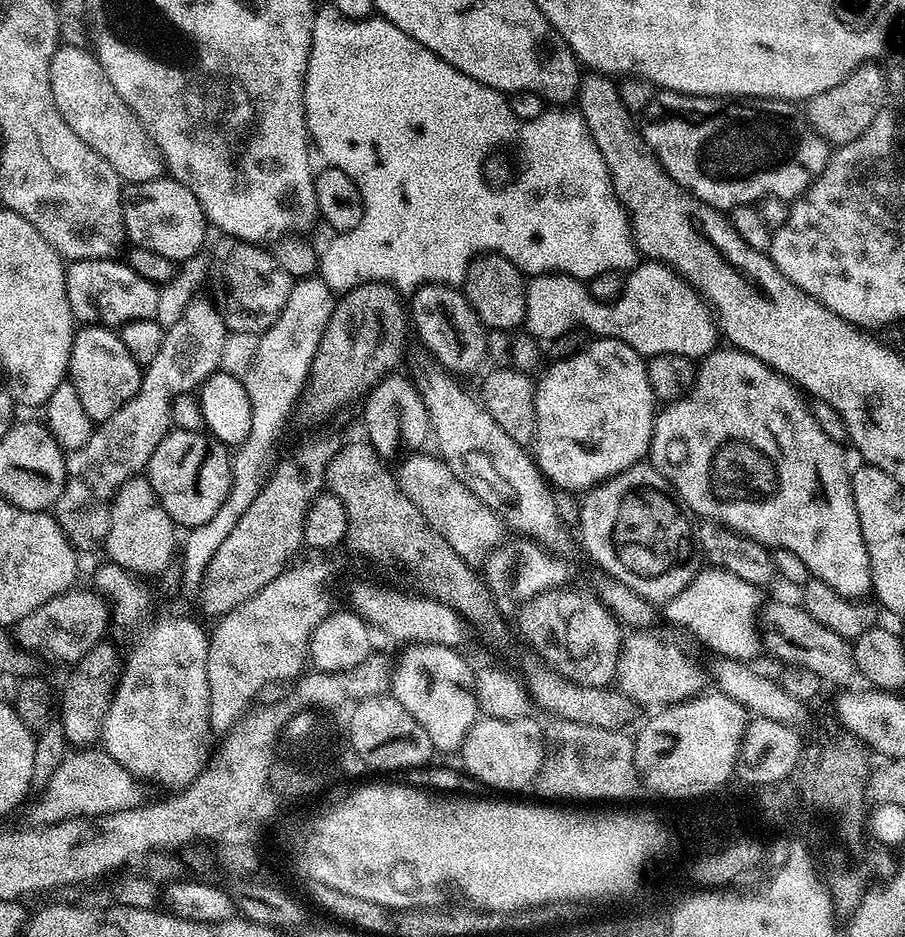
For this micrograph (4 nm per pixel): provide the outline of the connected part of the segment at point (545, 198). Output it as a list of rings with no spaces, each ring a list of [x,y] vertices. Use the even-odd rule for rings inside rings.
[[[331,6],[325,8],[317,7],[314,12],[312,21],[312,45],[310,46],[310,54],[308,55],[308,69],[304,75],[304,119],[308,122],[308,134],[311,143],[320,151],[320,156],[324,159],[323,163],[329,168],[337,168],[342,170],[342,174],[347,174],[354,186],[358,186],[358,194],[362,194],[362,206],[364,213],[362,214],[362,222],[358,222],[358,226],[354,226],[354,230],[336,234],[330,242],[330,248],[325,253],[319,255],[318,275],[320,279],[326,282],[326,286],[330,286],[330,290],[334,294],[343,294],[349,292],[350,289],[358,287],[359,284],[391,284],[397,292],[401,294],[411,294],[423,284],[451,284],[460,286],[464,283],[464,272],[468,269],[468,261],[475,260],[481,254],[495,254],[504,256],[514,267],[520,269],[521,272],[529,277],[542,276],[545,274],[559,274],[562,276],[574,276],[577,280],[589,281],[593,276],[602,274],[603,272],[619,272],[631,270],[638,263],[638,253],[636,250],[636,242],[632,238],[632,225],[628,219],[628,211],[620,204],[617,196],[608,196],[608,188],[604,188],[604,184],[612,184],[612,179],[608,173],[606,162],[602,162],[602,154],[598,150],[598,146],[594,146],[594,138],[590,134],[590,130],[586,126],[583,116],[579,111],[573,110],[571,107],[560,106],[551,112],[545,110],[540,116],[533,120],[524,120],[516,116],[509,104],[509,97],[502,92],[495,92],[490,86],[474,82],[474,78],[470,78],[466,74],[462,74],[454,66],[450,66],[442,58],[438,58],[438,54],[434,54],[430,50],[426,50],[426,46],[422,46],[422,42],[414,42],[414,38],[410,38],[410,34],[406,34],[402,30],[398,30],[398,26],[394,26],[389,20],[383,18],[369,18],[366,20],[351,20],[349,16],[343,16],[342,13]]]

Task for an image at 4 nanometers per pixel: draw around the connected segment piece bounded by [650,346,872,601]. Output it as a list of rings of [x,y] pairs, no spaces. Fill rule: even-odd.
[[[731,346],[717,347],[699,361],[696,378],[690,391],[679,397],[675,402],[669,403],[657,411],[652,422],[650,463],[659,472],[661,470],[670,470],[672,464],[680,462],[680,458],[682,458],[682,446],[690,448],[694,444],[696,436],[702,436],[702,438],[698,438],[698,442],[714,446],[714,460],[710,456],[706,484],[707,487],[715,490],[716,502],[722,504],[722,510],[718,510],[718,508],[714,508],[714,502],[710,502],[708,512],[720,514],[715,523],[739,535],[749,536],[749,538],[755,540],[757,544],[763,546],[765,549],[785,548],[786,550],[790,550],[791,553],[796,554],[806,564],[815,579],[826,582],[826,586],[830,586],[838,595],[846,596],[850,600],[859,601],[861,598],[867,597],[864,595],[869,595],[872,592],[872,571],[870,570],[870,558],[866,550],[866,542],[862,538],[862,530],[860,529],[860,515],[856,509],[854,494],[852,493],[850,467],[848,468],[847,462],[844,461],[843,450],[824,433],[826,431],[825,425],[818,423],[812,416],[811,411],[807,407],[804,409],[800,405],[800,398],[795,391],[797,392],[797,389],[785,377],[774,371],[773,368],[769,368],[767,364],[762,363],[758,358],[754,358],[748,352],[742,352],[740,349]]]

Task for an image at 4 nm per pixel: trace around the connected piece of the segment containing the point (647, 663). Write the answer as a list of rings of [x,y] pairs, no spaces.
[[[636,630],[623,637],[620,653],[616,662],[615,687],[622,694],[626,694],[633,704],[652,708],[648,710],[659,710],[669,704],[681,704],[683,700],[690,700],[701,691],[704,684],[704,676],[699,668],[683,652],[664,640],[659,640],[648,630]]]

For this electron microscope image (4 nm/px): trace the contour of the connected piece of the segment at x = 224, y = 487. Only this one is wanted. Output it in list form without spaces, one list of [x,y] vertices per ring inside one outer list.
[[[181,428],[169,430],[162,438],[162,442],[158,442],[148,463],[146,475],[158,502],[164,507],[166,514],[170,514],[170,518],[177,526],[184,530],[202,526],[202,522],[210,522],[210,518],[214,518],[218,506],[222,506],[222,502],[226,502],[230,494],[232,456],[229,445],[212,439],[211,435],[204,432],[191,432]]]

